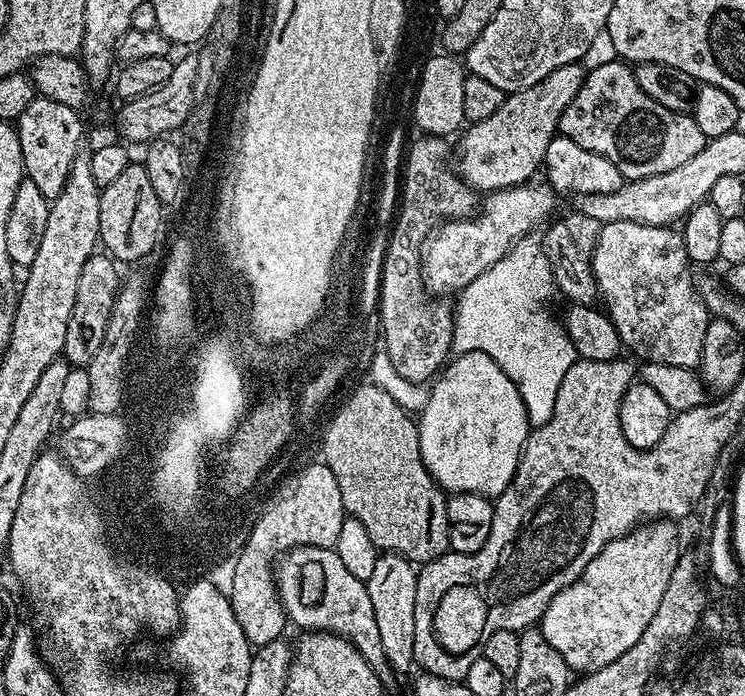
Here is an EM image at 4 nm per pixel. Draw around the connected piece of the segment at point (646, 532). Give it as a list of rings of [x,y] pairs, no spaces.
[[[652,518],[612,540],[570,586],[554,594],[538,621],[540,633],[576,674],[609,666],[638,642],[655,616],[682,546],[680,532],[667,518]]]

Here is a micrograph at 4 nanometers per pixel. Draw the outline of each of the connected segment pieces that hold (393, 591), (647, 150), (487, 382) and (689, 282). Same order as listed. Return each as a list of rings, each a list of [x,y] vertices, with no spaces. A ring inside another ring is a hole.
[[[386,552],[377,555],[374,572],[366,581],[382,646],[386,649],[388,664],[396,674],[413,671],[414,668],[414,594],[417,575],[418,568],[413,561],[397,552]]]
[[[619,58],[587,73],[578,94],[562,112],[558,132],[570,138],[570,142],[578,142],[582,150],[602,154],[614,162],[628,180],[666,174],[666,170],[690,162],[706,143],[702,130],[698,130],[698,122],[691,115],[666,110],[662,102],[654,102],[654,98],[638,86],[635,71]]]
[[[462,352],[453,355],[451,359],[445,363],[442,371],[431,381],[428,391],[428,401],[423,409],[418,412],[418,427],[420,430],[420,449],[422,450],[422,462],[426,466],[426,470],[436,479],[437,484],[444,489],[445,493],[455,494],[457,492],[473,492],[479,496],[495,498],[501,496],[506,490],[506,486],[510,486],[510,482],[516,473],[516,467],[520,461],[520,455],[524,449],[524,443],[528,440],[530,425],[528,423],[528,411],[522,402],[522,394],[518,392],[518,386],[514,384],[512,379],[506,374],[506,370],[502,370],[502,366],[498,366],[498,362],[485,352]]]
[[[622,220],[605,224],[592,255],[598,296],[602,304],[604,300],[621,345],[645,348],[657,364],[696,370],[710,317],[688,268],[683,231],[667,224]]]

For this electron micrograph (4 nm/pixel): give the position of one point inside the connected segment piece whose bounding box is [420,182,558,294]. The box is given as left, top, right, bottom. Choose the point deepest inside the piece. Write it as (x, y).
(454, 254)

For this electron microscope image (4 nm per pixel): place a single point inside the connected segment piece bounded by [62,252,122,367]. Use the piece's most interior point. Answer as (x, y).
(99, 282)

